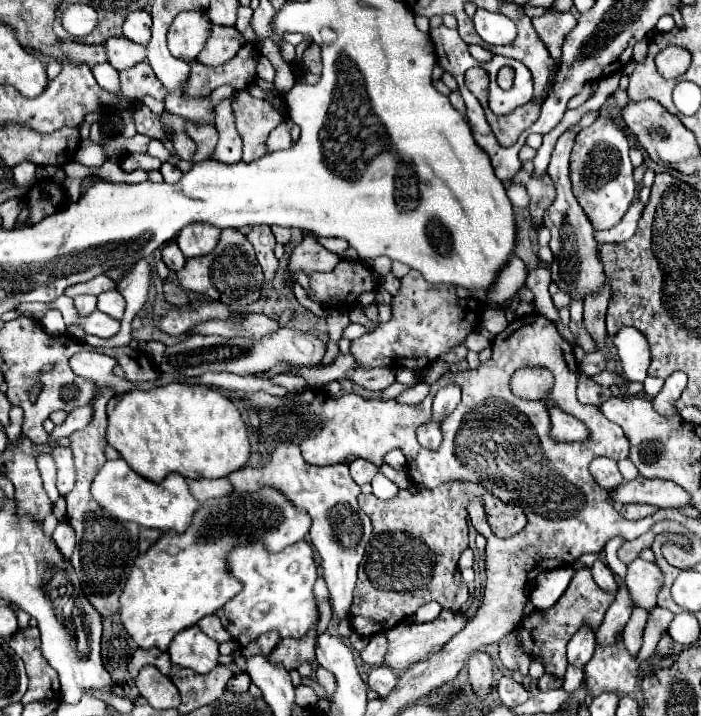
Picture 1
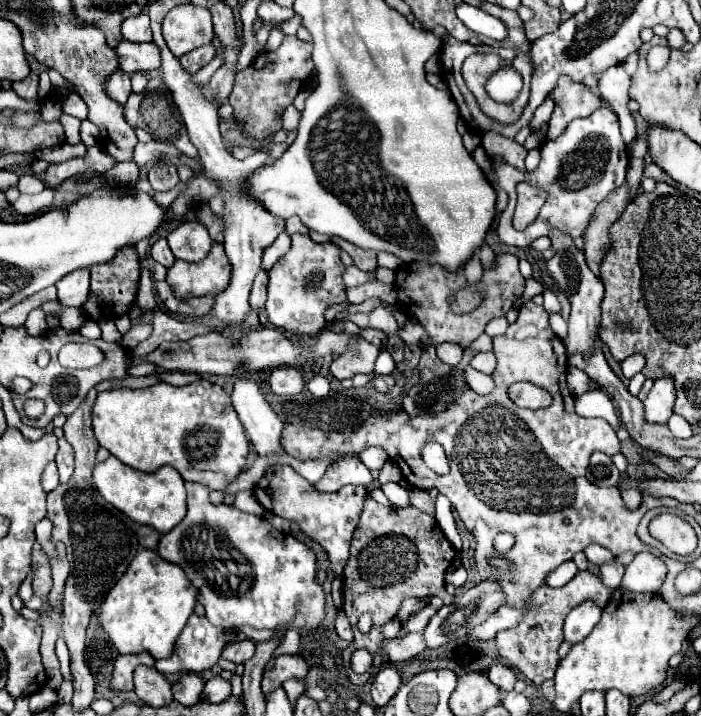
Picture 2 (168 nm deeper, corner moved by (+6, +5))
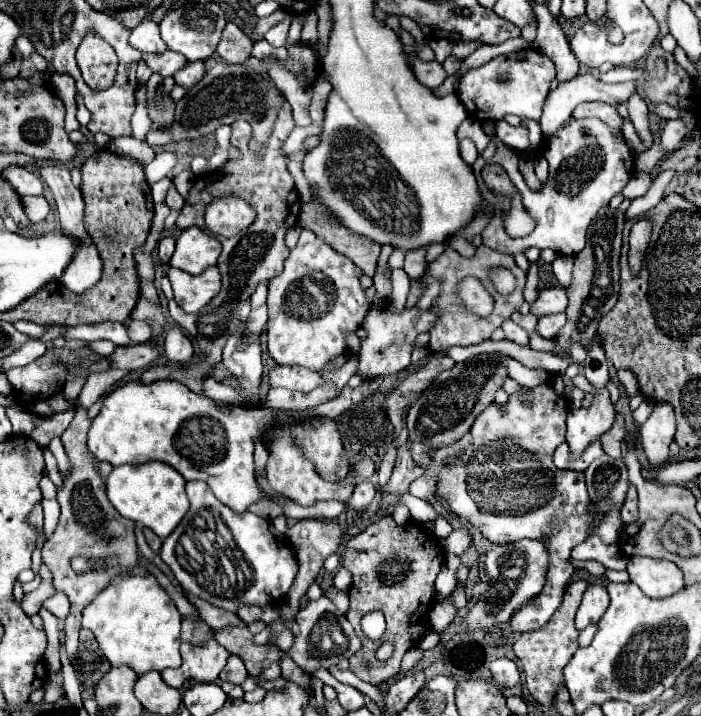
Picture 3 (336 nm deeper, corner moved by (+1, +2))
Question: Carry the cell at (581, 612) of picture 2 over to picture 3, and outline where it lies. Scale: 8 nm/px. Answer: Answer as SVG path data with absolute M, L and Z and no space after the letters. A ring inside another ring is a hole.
M593 583L589 587L589 591L585 591L583 601L579 605L579 611L575 615L575 627L581 631L591 623L599 623L599 619L603 617L603 613L609 607L609 593L603 585Z

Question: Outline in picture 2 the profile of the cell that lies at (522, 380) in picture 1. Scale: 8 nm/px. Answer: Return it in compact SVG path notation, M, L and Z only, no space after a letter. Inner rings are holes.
M530 382L512 384L512 388L508 388L508 396L516 406L530 408L530 410L548 408L552 404L552 396L544 388L534 386Z

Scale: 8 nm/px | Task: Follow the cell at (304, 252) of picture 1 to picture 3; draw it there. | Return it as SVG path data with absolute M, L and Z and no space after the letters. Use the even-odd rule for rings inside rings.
M303 229L297 247L289 253L281 275L269 281L269 321L267 321L267 347L271 357L279 365L299 365L311 371L319 371L329 359L347 351L345 333L357 331L369 311L365 289L359 285L363 271L345 255L333 251L327 243L317 239L311 231Z

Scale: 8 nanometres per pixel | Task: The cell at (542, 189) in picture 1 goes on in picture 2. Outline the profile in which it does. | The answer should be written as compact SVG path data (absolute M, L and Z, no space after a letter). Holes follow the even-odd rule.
M606 106L598 108L586 118L572 120L572 124L568 124L568 128L556 140L544 140L540 146L540 152L542 152L542 160L534 172L520 172L502 160L492 160L492 172L490 174L484 172L486 180L494 188L502 188L504 192L508 192L508 198L510 198L496 226L496 234L500 242L508 246L528 248L532 240L540 236L550 238L552 230L578 238L588 226L596 206L612 190L624 184L628 162L630 162L628 148L620 136L618 116L612 112L612 108L606 108ZM518 182L528 182L548 192L546 204L542 206L538 218L526 230L512 228L512 214L516 206L516 184Z

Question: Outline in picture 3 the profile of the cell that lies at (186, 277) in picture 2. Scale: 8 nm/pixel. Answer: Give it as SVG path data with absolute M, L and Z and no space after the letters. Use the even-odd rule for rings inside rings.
M213 265L201 275L189 275L181 269L169 267L167 277L173 285L177 305L187 313L197 313L203 309L221 289L221 273Z

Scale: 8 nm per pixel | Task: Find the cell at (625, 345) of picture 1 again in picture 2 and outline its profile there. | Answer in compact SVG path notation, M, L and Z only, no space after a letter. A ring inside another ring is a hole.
M632 354L632 356L628 356L620 366L622 366L622 372L624 372L624 376L626 378L632 378L632 376L636 376L642 368L644 368L644 364L646 364L646 360L644 360L644 356L638 356L638 354Z

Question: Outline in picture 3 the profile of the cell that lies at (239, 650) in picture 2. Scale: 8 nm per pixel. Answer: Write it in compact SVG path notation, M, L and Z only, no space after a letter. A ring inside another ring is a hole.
M231 655L231 657L227 659L227 665L225 665L225 669L221 671L219 679L223 679L223 681L231 681L231 683L239 685L239 683L245 681L245 677L247 677L245 663L243 663L237 655Z

